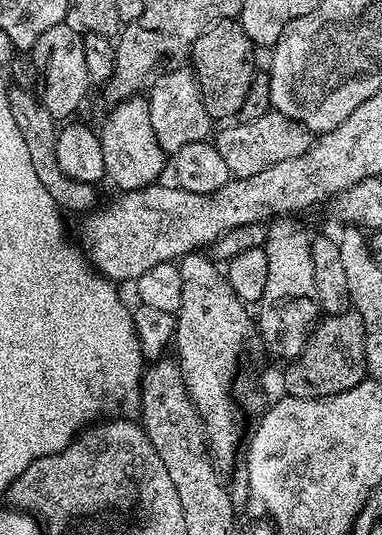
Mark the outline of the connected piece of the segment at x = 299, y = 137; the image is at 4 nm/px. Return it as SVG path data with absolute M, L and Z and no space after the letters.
M271 112L260 116L260 120L230 124L227 130L216 134L216 145L220 156L224 156L224 164L228 164L234 178L256 176L256 172L264 172L272 164L280 164L280 160L292 160L292 156L307 154L312 141L311 131L288 116Z

